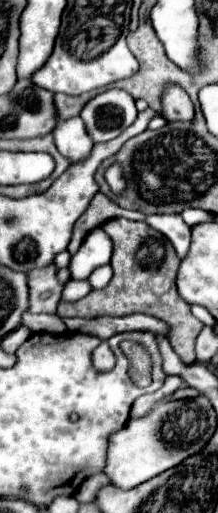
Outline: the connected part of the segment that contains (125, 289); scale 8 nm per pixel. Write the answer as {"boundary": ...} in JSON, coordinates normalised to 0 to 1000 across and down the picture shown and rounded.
{"boundary":[[[523,425],[468,437],[468,448],[514,464],[523,491],[505,519],[523,538],[477,565],[422,565],[358,589],[275,589],[275,616],[358,616],[358,620],[459,620],[459,616],[587,616],[587,612],[679,612],[771,632],[771,663],[798,686],[826,694],[844,710],[881,710],[899,702],[890,663],[927,643],[927,628],[908,628],[872,612],[872,596],[835,593],[807,569],[807,530],[826,519],[826,503],[807,495],[633,495],[633,487],[798,487],[752,456],[725,456],[706,444],[670,444],[661,433],[596,433],[569,425]]]}

